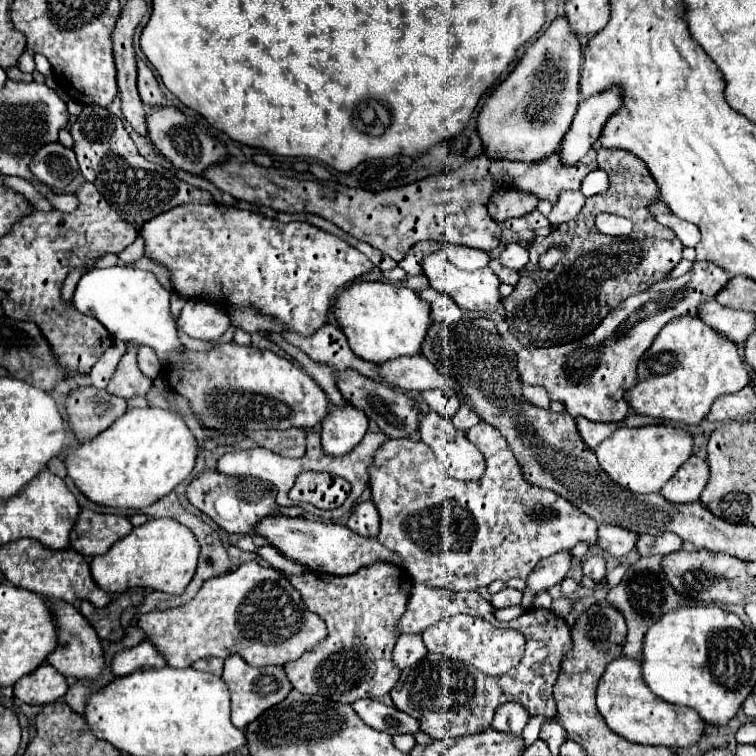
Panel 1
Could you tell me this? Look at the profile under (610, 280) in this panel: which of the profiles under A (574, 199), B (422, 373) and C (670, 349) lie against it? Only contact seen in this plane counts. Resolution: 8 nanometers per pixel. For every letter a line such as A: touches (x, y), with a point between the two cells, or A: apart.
A: touches (574, 218)
B: apart
C: apart

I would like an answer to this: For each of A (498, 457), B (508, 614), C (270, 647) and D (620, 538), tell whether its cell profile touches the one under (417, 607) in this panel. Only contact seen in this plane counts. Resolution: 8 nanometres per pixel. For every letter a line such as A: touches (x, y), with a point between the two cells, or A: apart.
A: touches (441, 587)
B: touches (494, 616)
C: apart
D: apart

